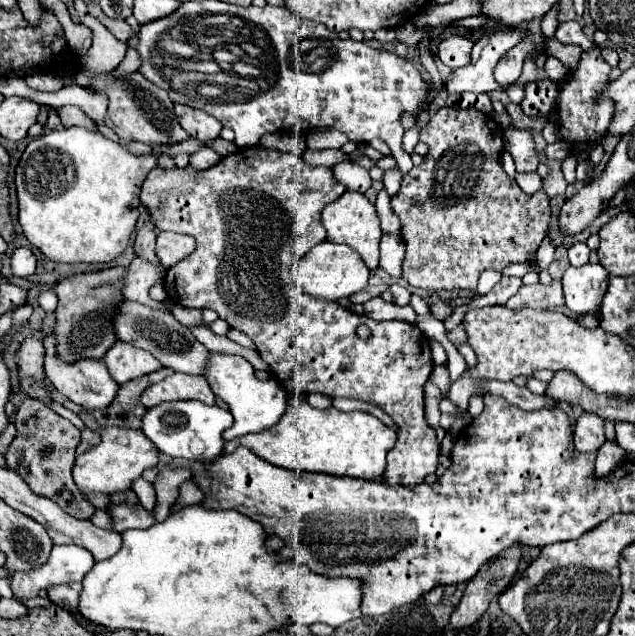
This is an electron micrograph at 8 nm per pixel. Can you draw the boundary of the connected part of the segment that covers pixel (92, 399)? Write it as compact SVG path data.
M54 335L44 337L44 347L46 347L46 377L50 379L50 383L56 387L56 391L60 391L66 399L70 399L72 403L86 407L86 409L100 409L106 407L114 401L120 385L108 375L108 369L104 365L104 361L76 361L72 365L64 363L54 349Z

